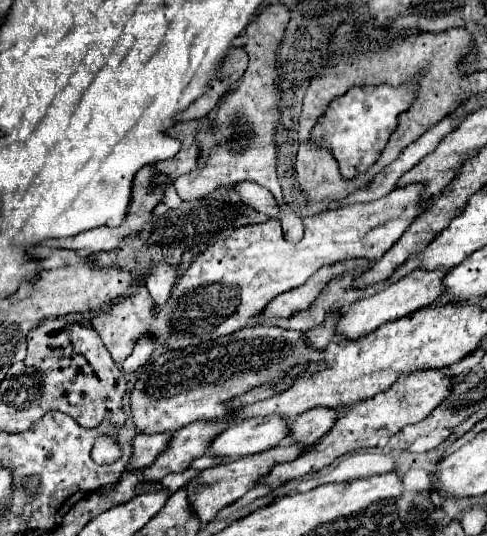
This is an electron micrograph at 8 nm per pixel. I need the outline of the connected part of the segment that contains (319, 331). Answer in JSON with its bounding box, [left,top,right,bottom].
[303,311,341,351]

